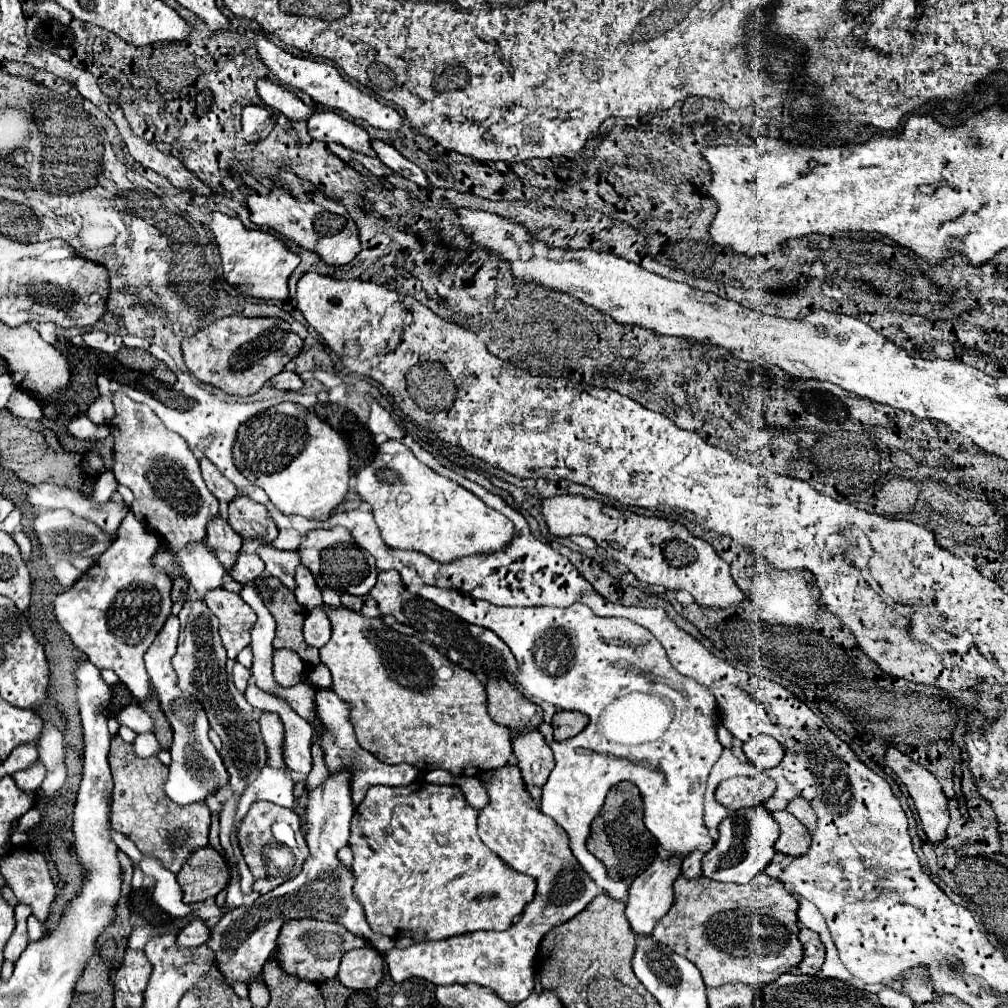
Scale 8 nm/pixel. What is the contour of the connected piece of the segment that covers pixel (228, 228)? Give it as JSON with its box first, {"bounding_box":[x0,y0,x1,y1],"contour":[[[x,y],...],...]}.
{"bounding_box":[210,212,300,300],"contour":[[[214,212],[210,230],[218,244],[224,278],[230,286],[238,288],[244,296],[252,298],[288,300],[288,278],[300,260],[284,246],[282,240],[264,230],[248,230],[240,220],[224,216],[220,212]]]}

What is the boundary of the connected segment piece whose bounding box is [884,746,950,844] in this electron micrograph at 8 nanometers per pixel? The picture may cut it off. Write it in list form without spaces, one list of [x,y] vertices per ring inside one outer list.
[[[892,746],[886,750],[884,762],[886,762],[886,766],[890,766],[898,774],[898,778],[902,780],[902,784],[906,784],[906,790],[908,790],[908,794],[914,800],[914,806],[916,806],[916,812],[920,816],[922,830],[924,830],[926,838],[932,844],[944,840],[946,838],[946,828],[948,828],[948,822],[950,822],[950,816],[948,816],[948,798],[944,796],[942,786],[936,780],[936,776],[932,772],[928,772],[924,766],[916,764],[914,760],[910,760],[906,754],[902,754],[896,748],[892,748]]]

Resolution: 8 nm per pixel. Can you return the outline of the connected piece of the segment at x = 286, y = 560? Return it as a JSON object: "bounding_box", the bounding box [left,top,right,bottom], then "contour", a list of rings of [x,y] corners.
{"bounding_box":[256,544,300,590],"contour":[[[260,544],[256,554],[264,560],[266,570],[276,576],[288,590],[296,590],[296,580],[294,580],[294,570],[300,564],[298,552],[286,552],[286,550],[278,550],[272,544]]]}

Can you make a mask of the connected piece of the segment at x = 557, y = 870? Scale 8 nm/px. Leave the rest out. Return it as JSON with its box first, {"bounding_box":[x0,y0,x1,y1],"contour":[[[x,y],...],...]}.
{"bounding_box":[384,764,604,1004],"contour":[[[504,764],[504,766],[500,766],[500,770],[498,768],[492,770],[490,780],[482,782],[482,786],[488,792],[490,802],[482,810],[478,810],[478,836],[512,870],[530,874],[536,880],[538,888],[536,888],[534,900],[524,908],[522,920],[518,924],[512,924],[504,932],[482,930],[482,932],[472,932],[472,934],[458,934],[458,936],[438,940],[438,942],[412,944],[404,950],[392,948],[384,958],[388,960],[388,972],[390,972],[392,980],[396,980],[396,982],[404,982],[410,976],[418,976],[418,978],[430,980],[432,984],[442,984],[442,986],[446,986],[446,984],[478,984],[478,986],[486,986],[492,992],[496,992],[504,1002],[518,1004],[532,994],[534,960],[536,960],[538,944],[544,938],[544,934],[550,932],[554,926],[564,924],[570,918],[574,918],[578,912],[582,912],[594,900],[594,896],[604,894],[604,890],[594,884],[594,880],[584,872],[584,868],[572,856],[570,846],[568,846],[568,834],[552,818],[548,818],[546,814],[540,812],[538,804],[532,800],[530,792],[526,790],[522,772],[516,764]]]}

